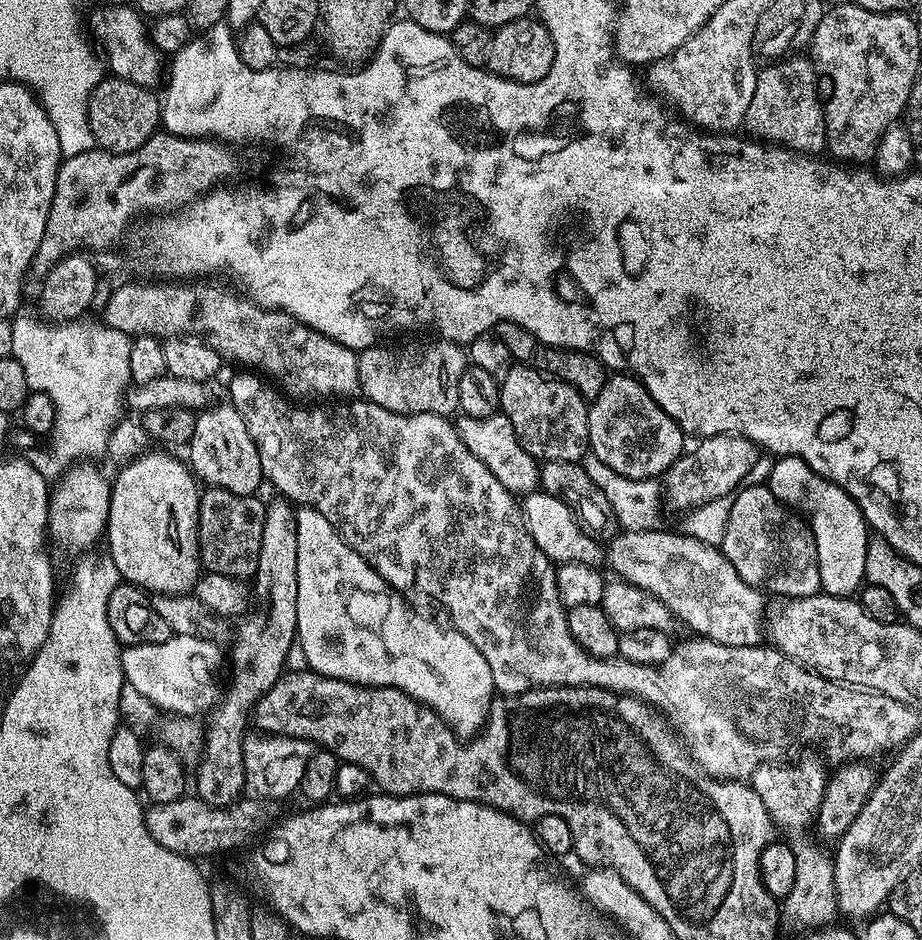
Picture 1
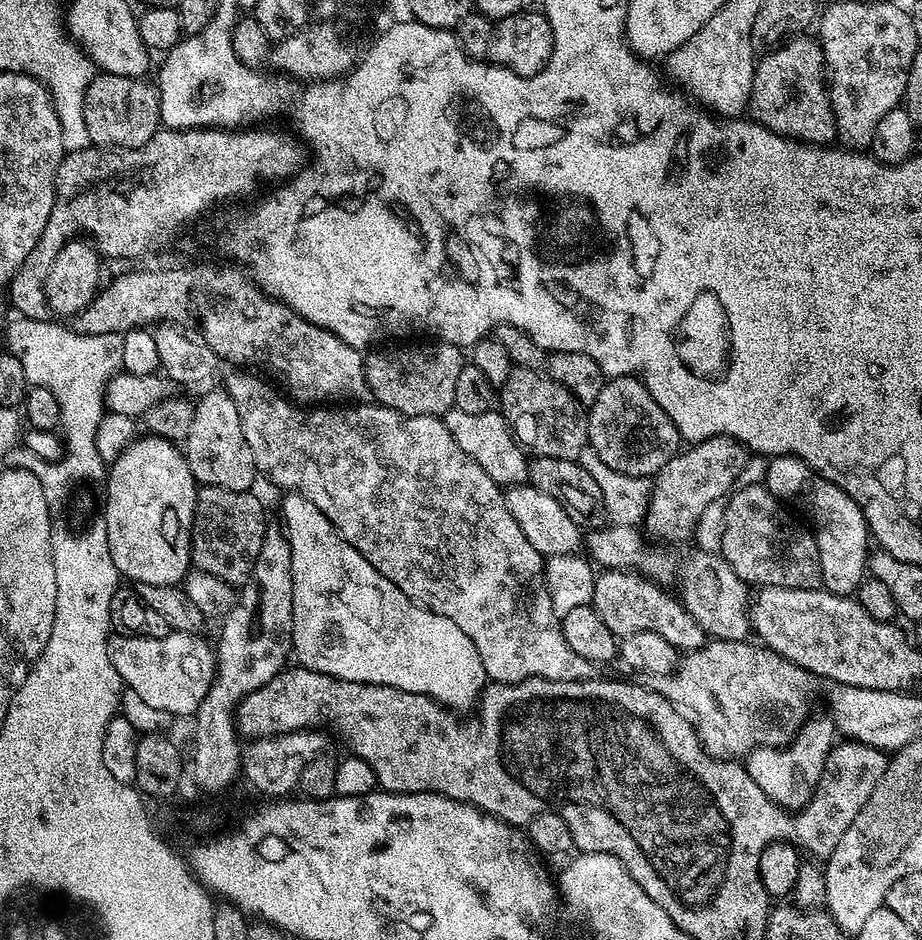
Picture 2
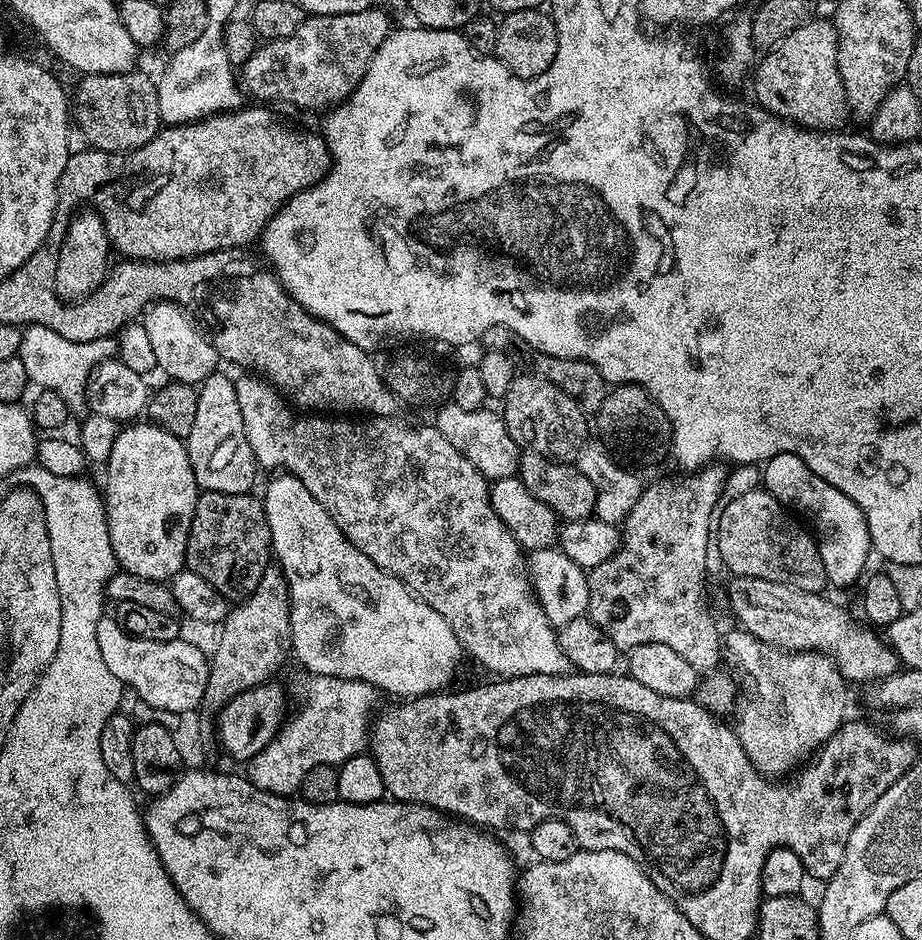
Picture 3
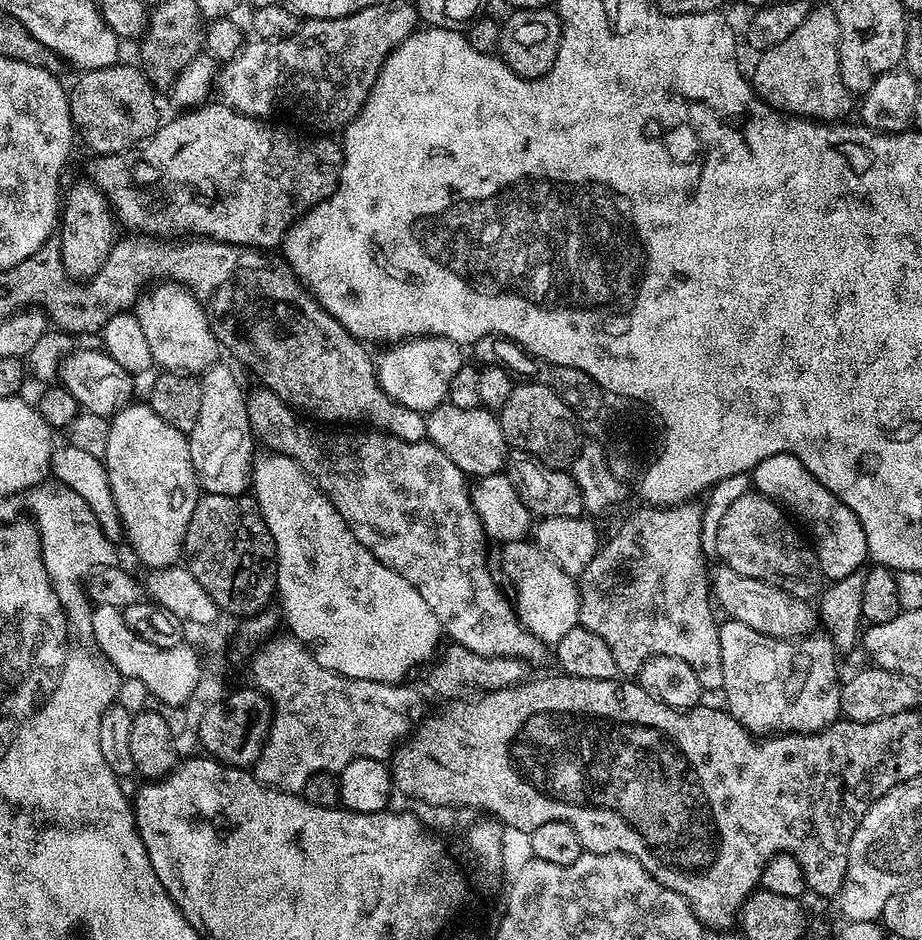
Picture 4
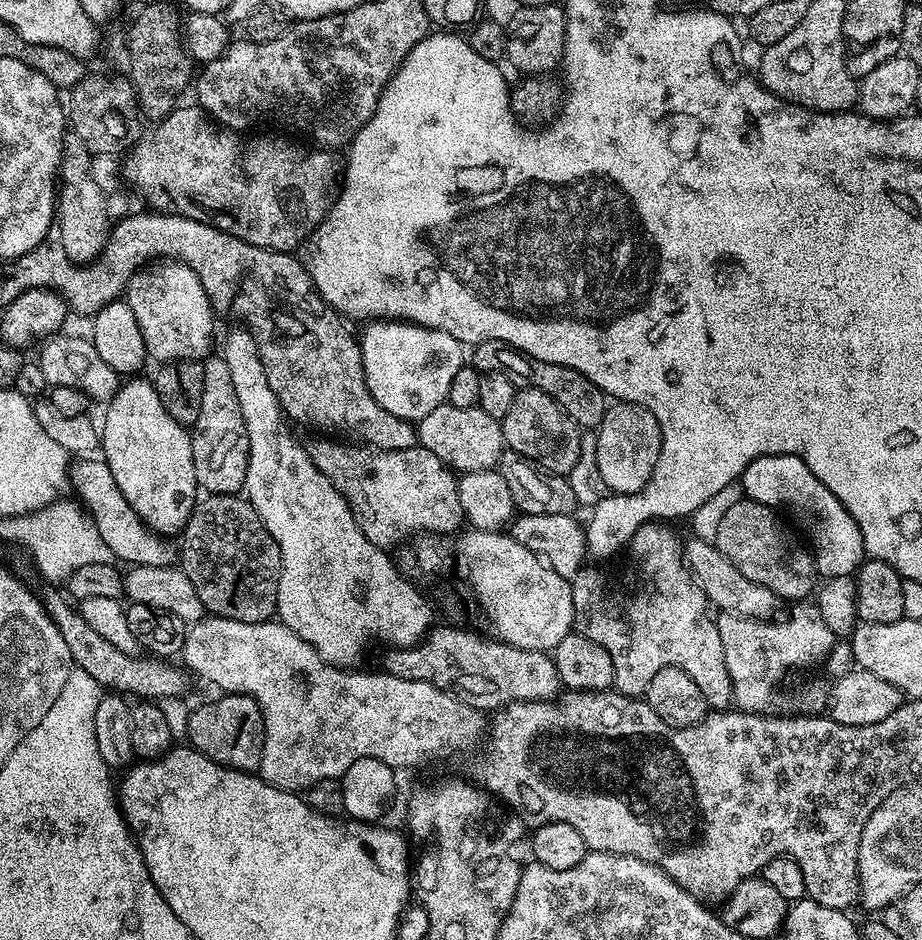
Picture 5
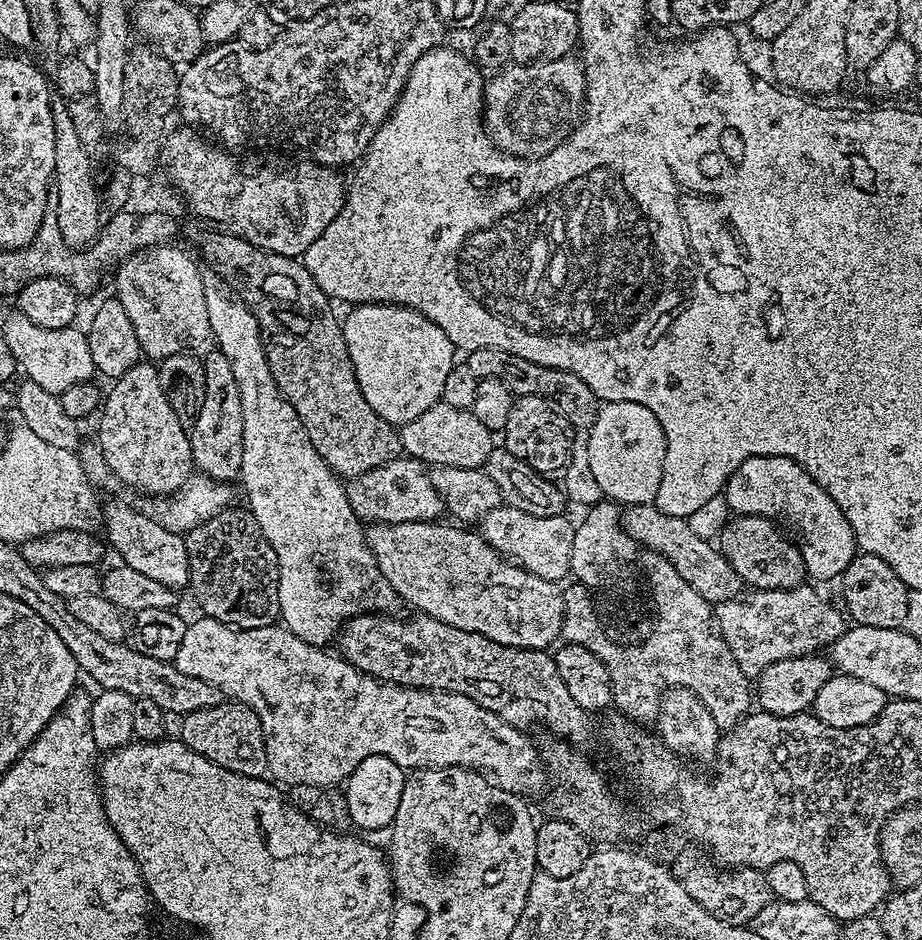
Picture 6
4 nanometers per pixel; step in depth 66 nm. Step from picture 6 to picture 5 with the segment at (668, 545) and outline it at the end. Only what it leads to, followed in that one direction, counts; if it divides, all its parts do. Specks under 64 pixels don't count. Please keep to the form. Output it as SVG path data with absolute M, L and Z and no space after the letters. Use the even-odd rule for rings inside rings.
M711 539L687 540L682 544L684 563L688 572L696 580L696 585L706 594L709 605L721 613L732 612L735 616L751 616L753 620L766 620L777 612L778 597L766 586L758 585L745 577L723 556Z

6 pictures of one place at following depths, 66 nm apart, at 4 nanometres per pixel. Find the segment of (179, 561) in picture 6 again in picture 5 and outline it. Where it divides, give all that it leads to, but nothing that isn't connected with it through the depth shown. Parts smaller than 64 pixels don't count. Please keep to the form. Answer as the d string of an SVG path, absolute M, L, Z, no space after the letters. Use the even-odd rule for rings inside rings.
M80 458L69 467L69 485L82 505L87 509L88 515L98 527L98 534L102 542L109 546L113 557L126 562L130 566L169 566L176 560L174 550L169 539L163 538L148 529L137 518L136 511L123 498L118 484L114 481L113 474L107 463L100 458Z

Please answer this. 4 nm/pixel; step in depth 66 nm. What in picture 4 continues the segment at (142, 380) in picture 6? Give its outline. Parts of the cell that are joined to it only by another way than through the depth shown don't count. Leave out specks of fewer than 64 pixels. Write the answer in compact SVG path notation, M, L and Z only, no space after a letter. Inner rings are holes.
M130 402L119 408L108 420L108 437L103 464L108 471L110 490L113 491L114 506L117 507L123 528L123 539L128 540L132 552L145 564L145 569L170 567L181 559L184 551L186 530L190 518L194 518L194 506L199 502L202 489L196 481L196 471L190 462L188 437L162 422L158 414L146 402Z

